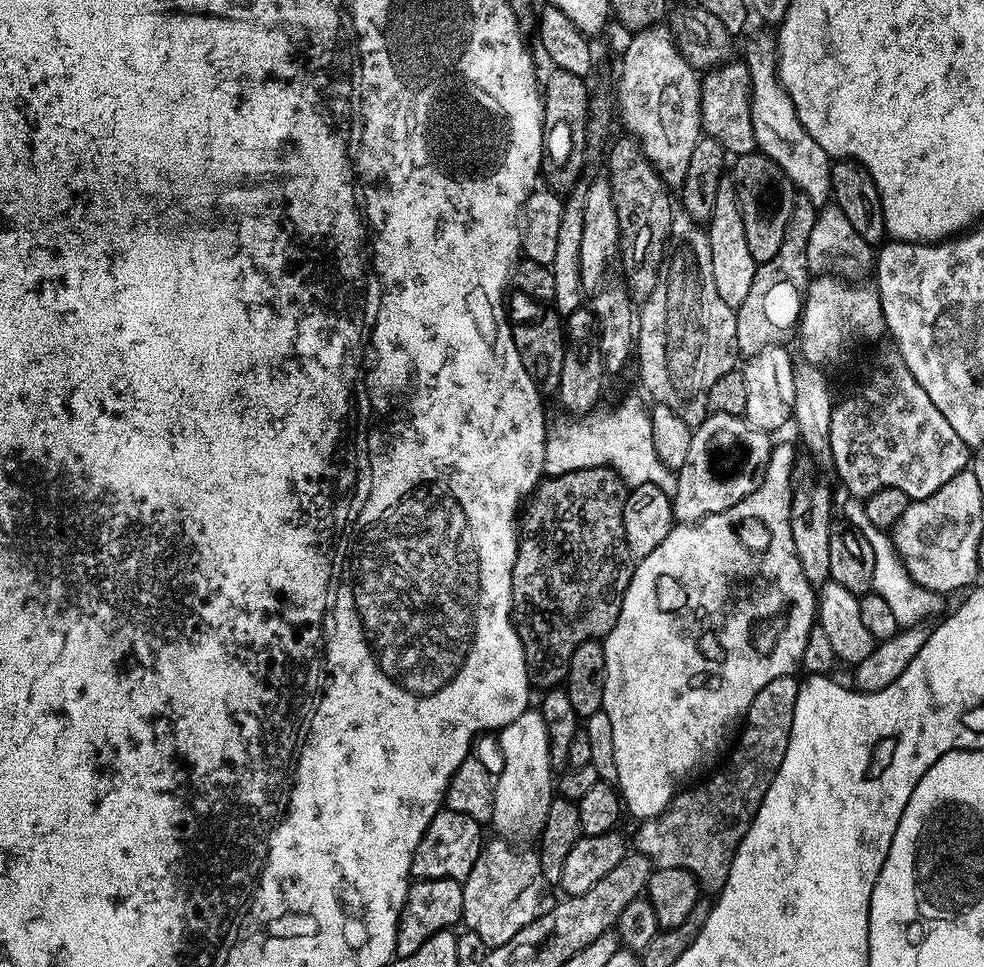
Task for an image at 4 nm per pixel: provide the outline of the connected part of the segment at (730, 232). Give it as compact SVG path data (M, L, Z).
M724 179L718 186L718 199L714 201L714 214L706 225L710 242L710 258L714 262L714 282L718 285L718 295L726 306L738 309L746 294L750 294L750 282L754 282L757 270L756 259L750 254L746 243L746 226L742 226L742 210L738 206L736 185L731 179Z

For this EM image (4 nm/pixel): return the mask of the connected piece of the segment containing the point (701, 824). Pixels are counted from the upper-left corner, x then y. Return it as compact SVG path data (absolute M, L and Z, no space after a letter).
M795 675L779 676L758 690L742 721L744 733L741 736L739 733L723 765L724 772L713 771L700 782L705 784L697 783L681 791L662 815L643 821L636 832L635 851L645 855L656 868L688 870L705 893L719 894L724 889L734 854L742 838L746 838L746 830L755 822L758 806L762 806L762 798L766 798L766 790L770 790L782 758L786 758L794 722L794 702L798 702L801 686L801 681L796 679Z

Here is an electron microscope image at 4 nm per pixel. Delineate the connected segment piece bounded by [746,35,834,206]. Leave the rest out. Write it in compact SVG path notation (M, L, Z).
M775 35L756 36L748 44L746 63L750 70L750 82L752 83L752 121L754 122L756 147L765 156L770 157L788 175L790 182L795 184L803 195L808 196L810 202L814 202L817 206L824 206L829 203L832 194L832 165L834 160L833 157L826 154L826 150L822 150L822 146L818 146L818 142L814 142L814 138L810 138L810 134L802 126L802 122L794 110L792 97L780 85L780 74L776 71L776 41Z

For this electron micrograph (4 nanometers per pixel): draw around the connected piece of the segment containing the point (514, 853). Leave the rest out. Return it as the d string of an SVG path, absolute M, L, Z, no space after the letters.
M496 838L481 847L478 862L474 862L474 870L462 881L464 885L464 919L463 927L469 932L478 934L489 949L502 946L522 930L522 926L530 926L542 914L546 914L553 906L553 885L546 882L546 874L542 874L542 862L539 851L528 848L515 848L504 838Z

